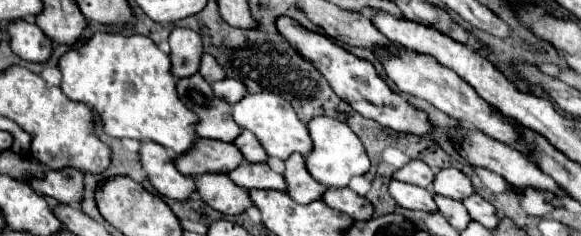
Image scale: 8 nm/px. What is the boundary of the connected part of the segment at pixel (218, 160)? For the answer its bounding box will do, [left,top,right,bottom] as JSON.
[175,138,243,176]

